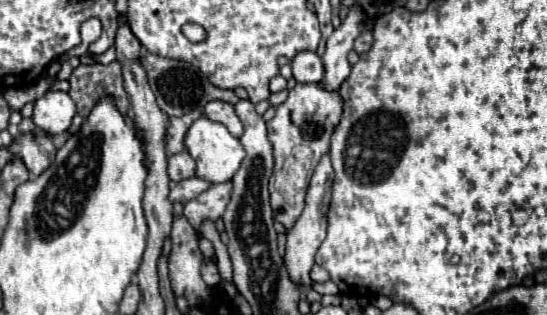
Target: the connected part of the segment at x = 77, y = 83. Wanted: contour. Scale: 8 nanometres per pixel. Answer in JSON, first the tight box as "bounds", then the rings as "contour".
{"bounds":[69,62,129,118],"contour":[[[111,62],[109,66],[81,64],[73,70],[69,84],[71,84],[69,96],[83,118],[87,118],[87,114],[91,112],[95,98],[101,98],[103,94],[115,94],[115,98],[119,98],[119,106],[123,106],[123,110],[129,110],[129,98],[123,88],[119,62]]]}

